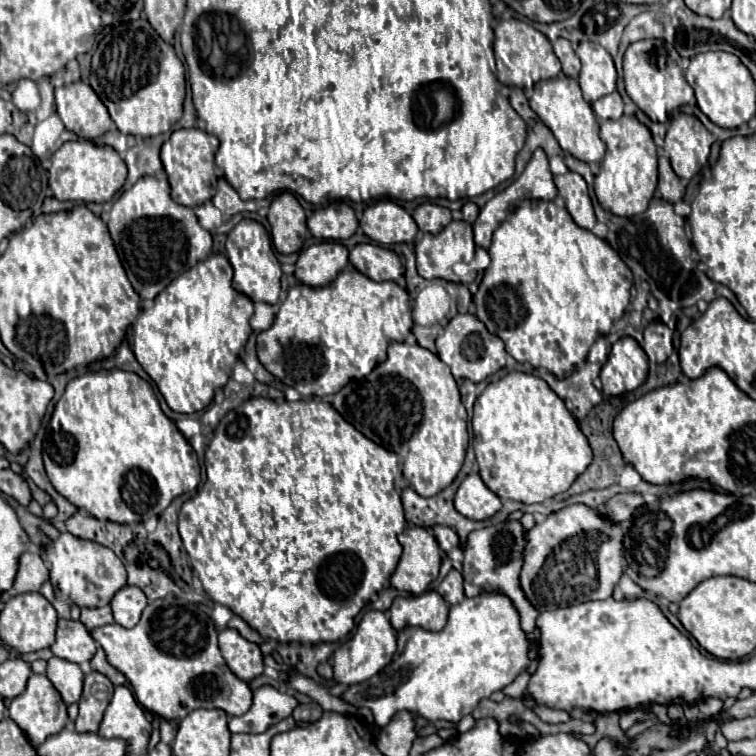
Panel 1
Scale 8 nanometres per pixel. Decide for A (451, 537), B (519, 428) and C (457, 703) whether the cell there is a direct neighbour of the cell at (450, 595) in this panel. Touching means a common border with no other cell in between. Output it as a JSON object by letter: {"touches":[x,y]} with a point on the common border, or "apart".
{"A":"apart","B":"apart","C":{"touches":[458,603]}}

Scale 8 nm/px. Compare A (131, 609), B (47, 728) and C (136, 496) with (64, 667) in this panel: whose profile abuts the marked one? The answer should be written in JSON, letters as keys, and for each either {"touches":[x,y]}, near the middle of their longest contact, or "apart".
{"A":"apart","B":{"touches":[56,689]},"C":"apart"}

